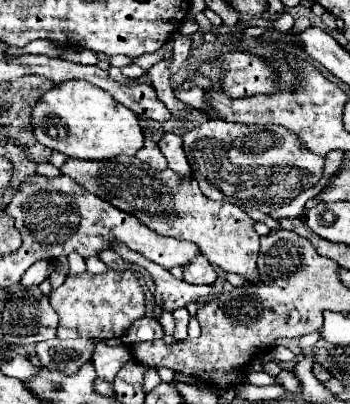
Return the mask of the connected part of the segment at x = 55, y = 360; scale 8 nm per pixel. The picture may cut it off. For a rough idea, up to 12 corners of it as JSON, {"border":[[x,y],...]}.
{"border":[[90,338],[44,340],[36,356],[48,370],[74,374],[94,354]]}

